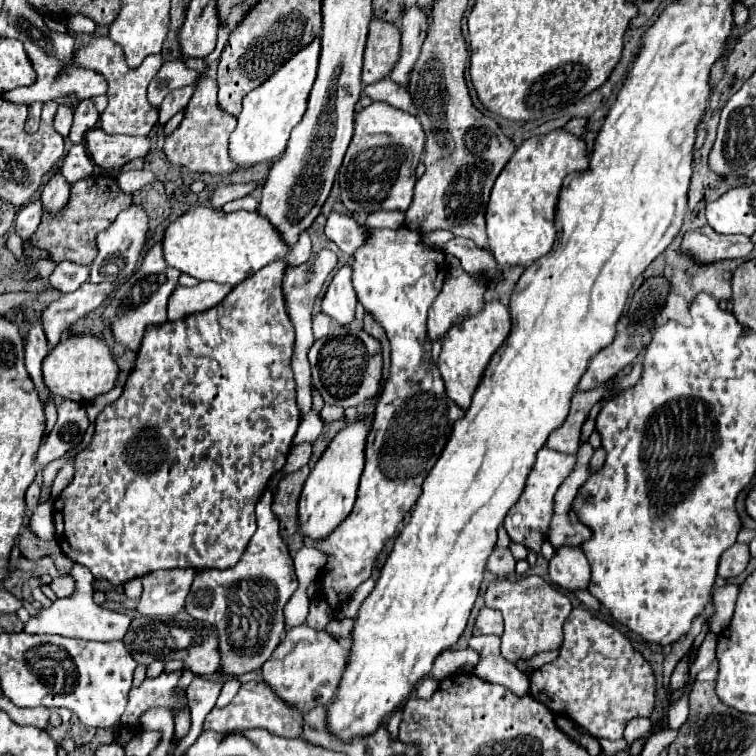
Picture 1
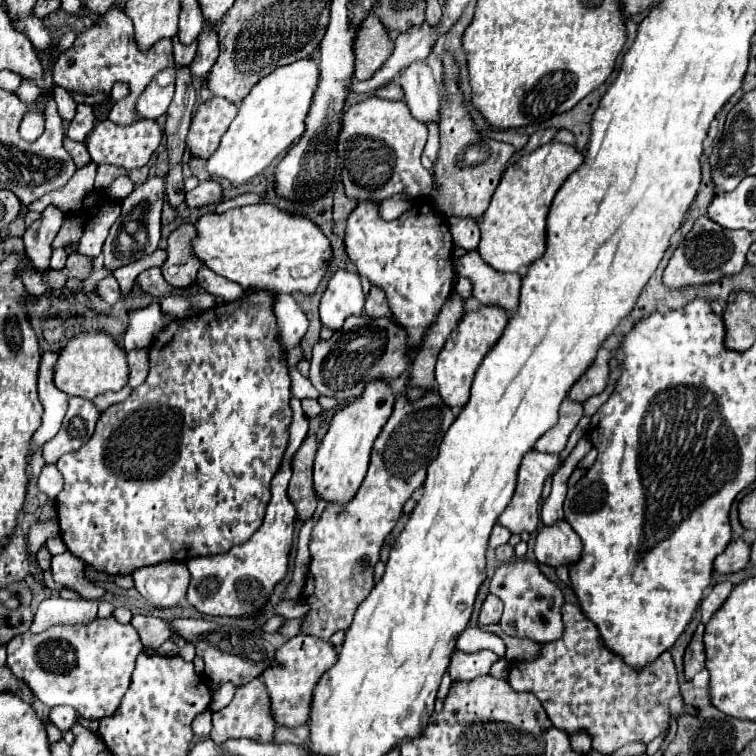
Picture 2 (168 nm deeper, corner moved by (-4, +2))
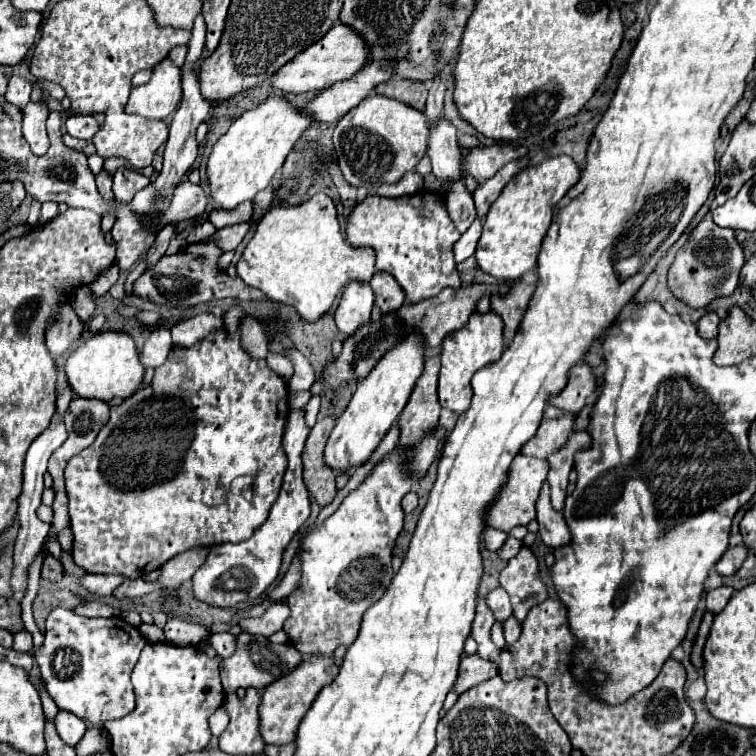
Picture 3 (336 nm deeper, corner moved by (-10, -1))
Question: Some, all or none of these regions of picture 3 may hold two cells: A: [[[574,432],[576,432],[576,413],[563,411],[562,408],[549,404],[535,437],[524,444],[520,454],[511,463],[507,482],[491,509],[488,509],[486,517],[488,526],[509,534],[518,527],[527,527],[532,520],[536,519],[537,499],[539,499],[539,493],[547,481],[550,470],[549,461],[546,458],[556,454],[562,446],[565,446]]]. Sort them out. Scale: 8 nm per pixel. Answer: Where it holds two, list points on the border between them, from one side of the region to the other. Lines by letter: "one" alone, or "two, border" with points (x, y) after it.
A: two, border (520, 453), (533, 456), (545, 459)

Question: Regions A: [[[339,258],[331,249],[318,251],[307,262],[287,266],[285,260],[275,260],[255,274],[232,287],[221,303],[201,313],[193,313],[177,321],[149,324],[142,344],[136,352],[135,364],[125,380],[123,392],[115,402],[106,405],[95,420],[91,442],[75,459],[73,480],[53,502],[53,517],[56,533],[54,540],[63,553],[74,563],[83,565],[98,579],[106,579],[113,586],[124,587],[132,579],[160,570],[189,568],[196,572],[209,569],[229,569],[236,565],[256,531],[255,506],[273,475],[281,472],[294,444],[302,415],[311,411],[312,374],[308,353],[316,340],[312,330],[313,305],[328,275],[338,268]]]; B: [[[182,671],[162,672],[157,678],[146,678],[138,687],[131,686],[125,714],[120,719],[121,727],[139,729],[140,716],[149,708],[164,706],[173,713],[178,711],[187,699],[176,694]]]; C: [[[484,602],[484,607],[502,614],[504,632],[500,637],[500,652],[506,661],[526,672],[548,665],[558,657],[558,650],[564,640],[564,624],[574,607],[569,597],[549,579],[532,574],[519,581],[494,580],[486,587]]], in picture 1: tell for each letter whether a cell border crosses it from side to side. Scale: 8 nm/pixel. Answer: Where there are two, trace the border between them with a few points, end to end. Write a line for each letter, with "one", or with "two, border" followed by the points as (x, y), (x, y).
A: two, border (288, 266), (283, 273), (281, 288), (295, 335), (291, 367), (295, 400), (302, 414)
B: one
C: two, border (557, 650), (539, 652), (527, 660), (519, 660), (515, 663)

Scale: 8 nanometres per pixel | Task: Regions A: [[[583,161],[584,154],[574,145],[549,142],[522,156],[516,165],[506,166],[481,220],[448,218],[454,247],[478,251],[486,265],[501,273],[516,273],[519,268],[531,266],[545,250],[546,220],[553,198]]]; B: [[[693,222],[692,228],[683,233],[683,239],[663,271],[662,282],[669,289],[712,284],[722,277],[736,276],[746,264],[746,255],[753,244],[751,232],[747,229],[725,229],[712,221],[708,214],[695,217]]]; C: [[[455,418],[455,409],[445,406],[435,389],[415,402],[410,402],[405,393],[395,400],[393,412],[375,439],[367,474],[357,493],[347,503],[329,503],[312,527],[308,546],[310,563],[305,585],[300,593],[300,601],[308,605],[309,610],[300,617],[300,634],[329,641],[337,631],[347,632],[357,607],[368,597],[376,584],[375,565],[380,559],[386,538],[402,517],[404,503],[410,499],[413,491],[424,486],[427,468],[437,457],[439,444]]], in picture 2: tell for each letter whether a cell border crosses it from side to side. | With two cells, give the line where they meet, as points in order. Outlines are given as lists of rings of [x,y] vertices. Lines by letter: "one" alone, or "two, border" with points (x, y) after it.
A: two, border (481, 220), (479, 235), (476, 250)
B: one
C: one

